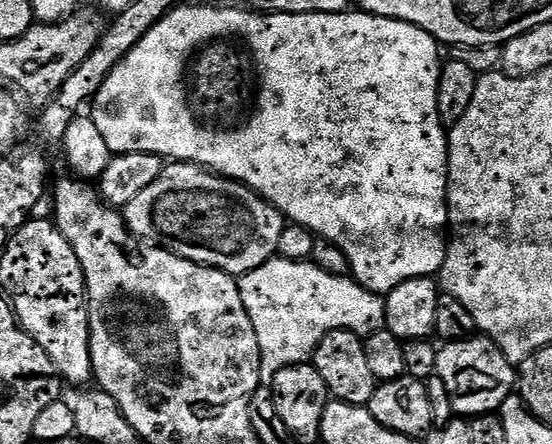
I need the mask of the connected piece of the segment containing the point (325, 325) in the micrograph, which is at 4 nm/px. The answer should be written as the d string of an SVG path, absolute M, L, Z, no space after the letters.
M275 258L238 280L244 298L244 310L252 318L256 342L260 342L262 384L273 385L274 376L289 364L305 364L313 357L316 346L332 330L348 330L363 338L380 332L386 326L386 301L379 293L370 292L350 276L337 276L320 270L313 262Z

